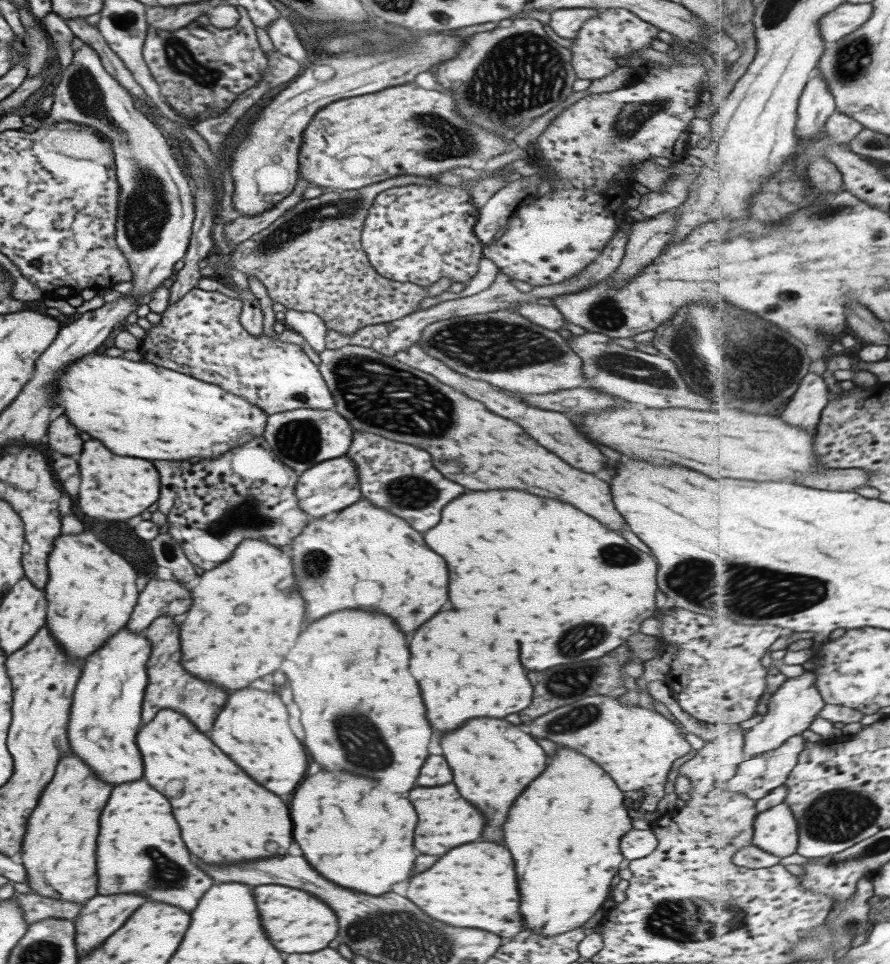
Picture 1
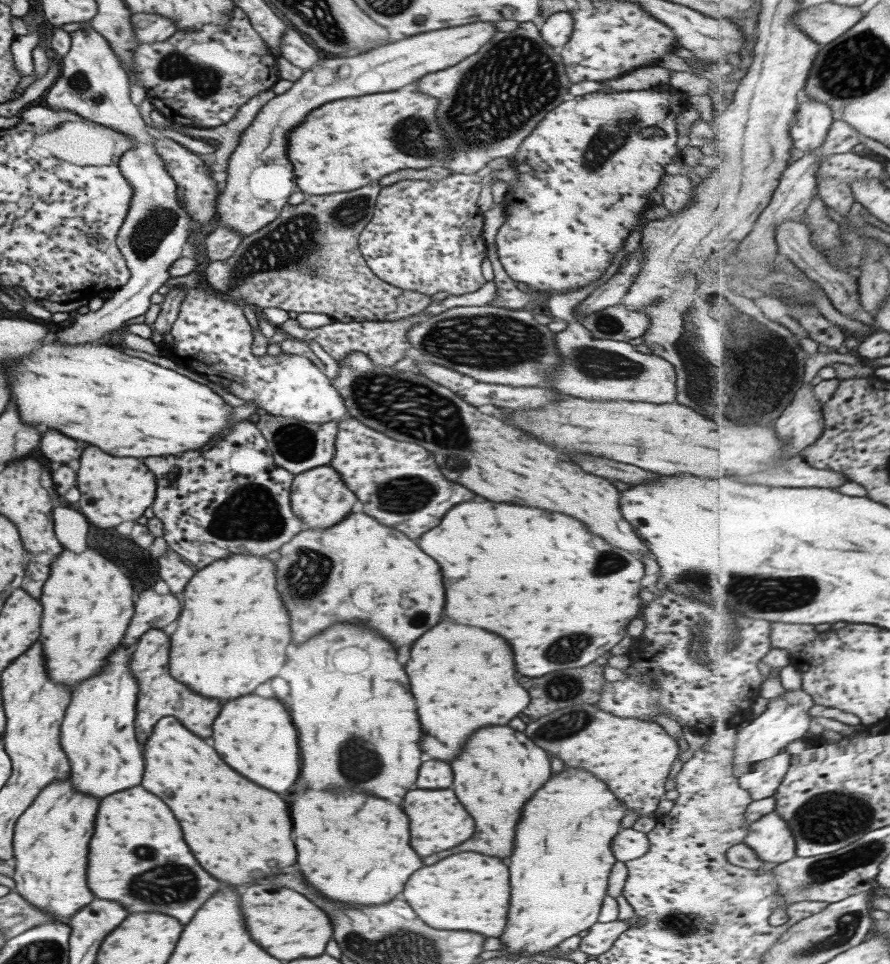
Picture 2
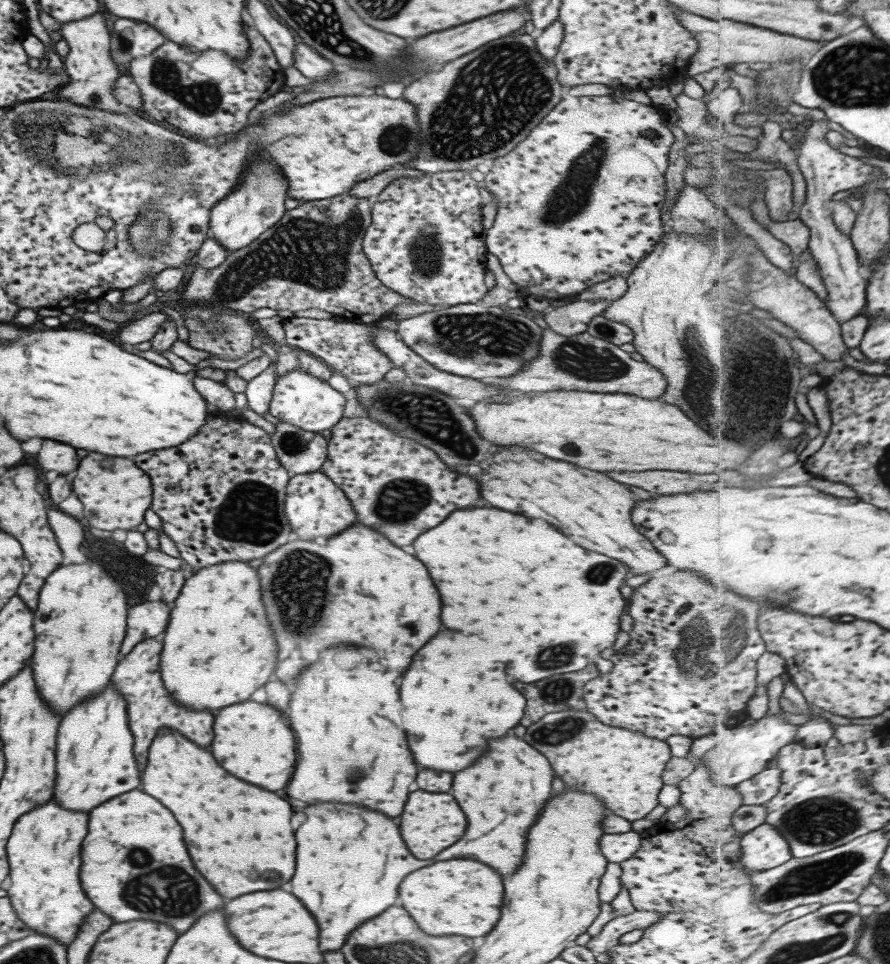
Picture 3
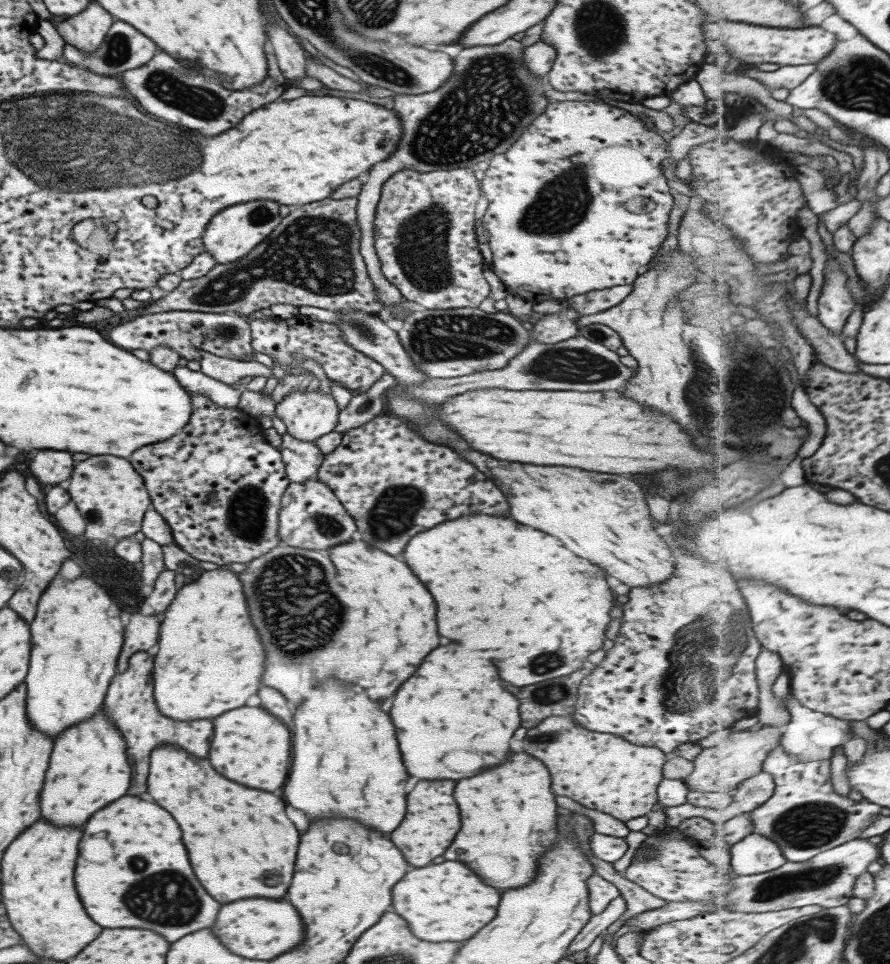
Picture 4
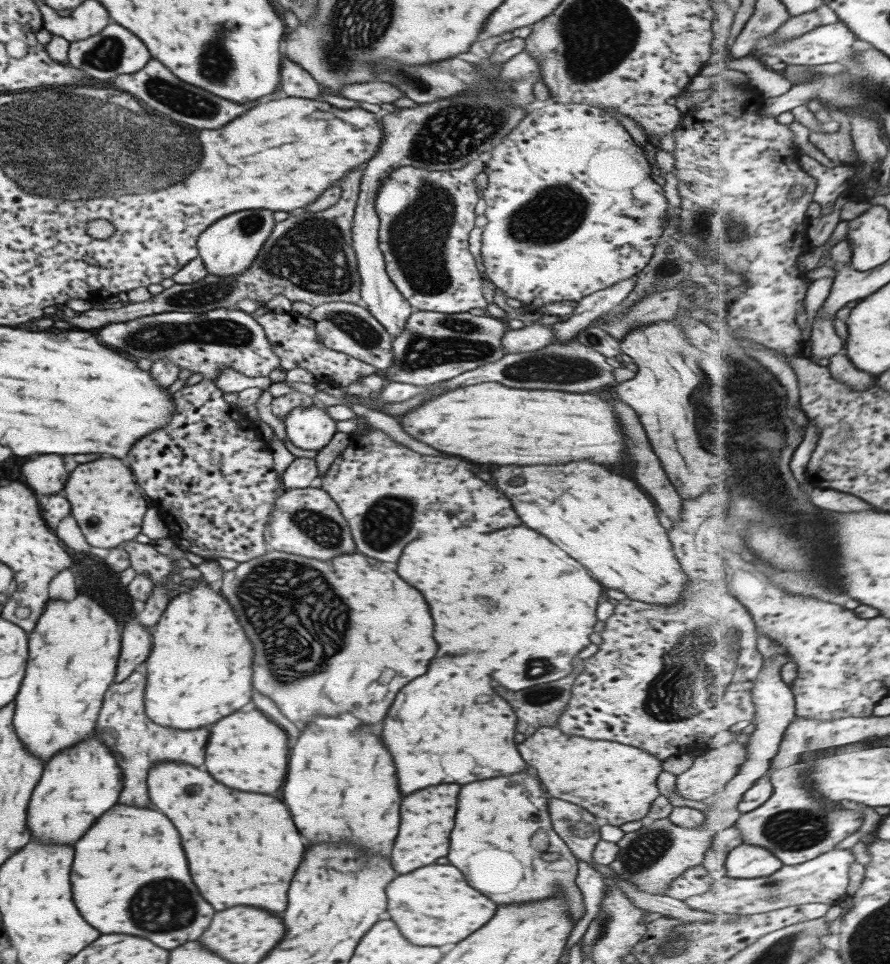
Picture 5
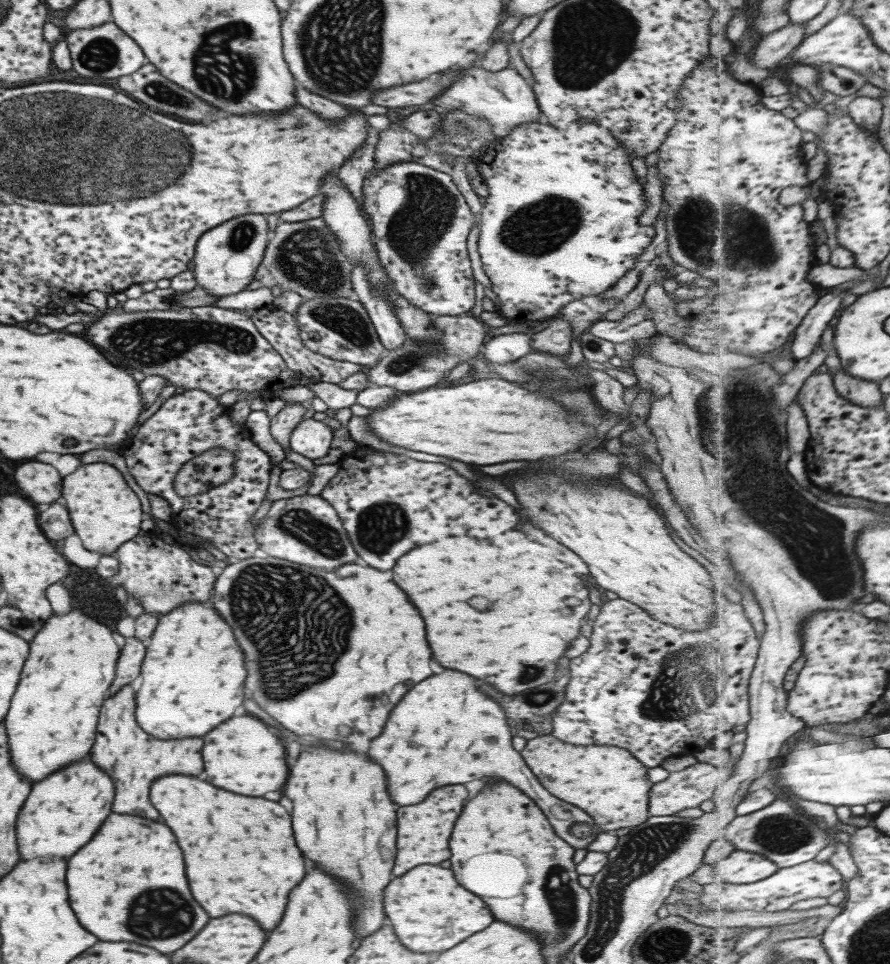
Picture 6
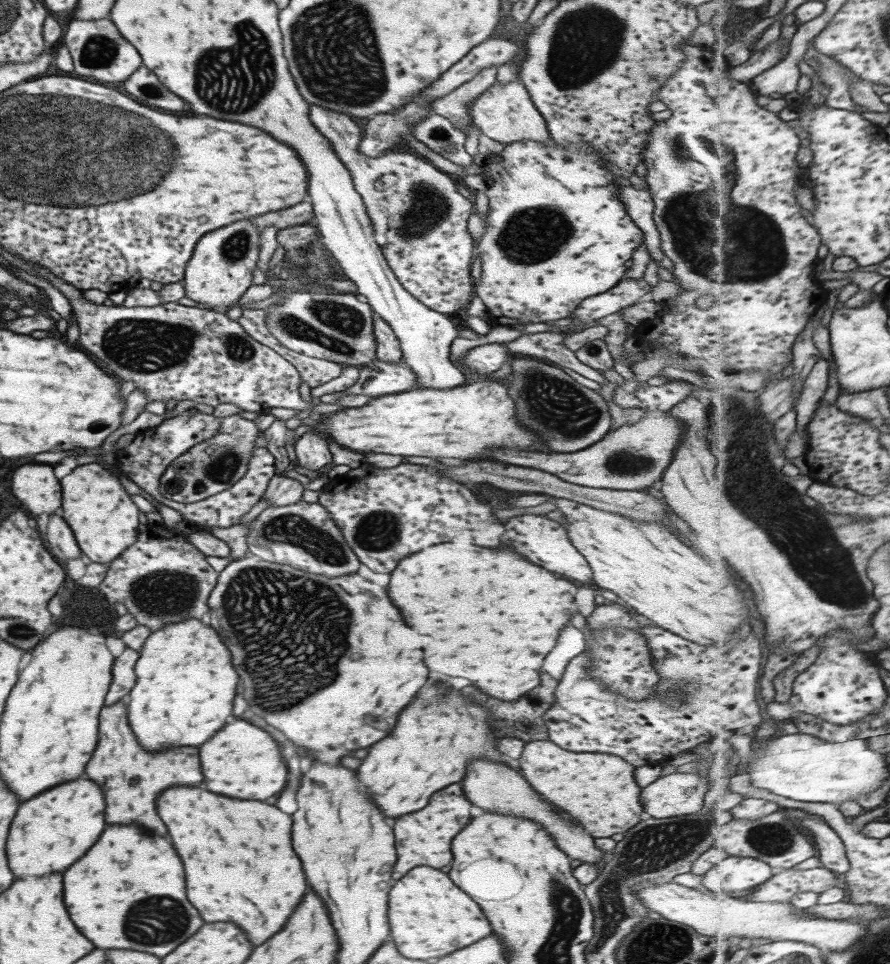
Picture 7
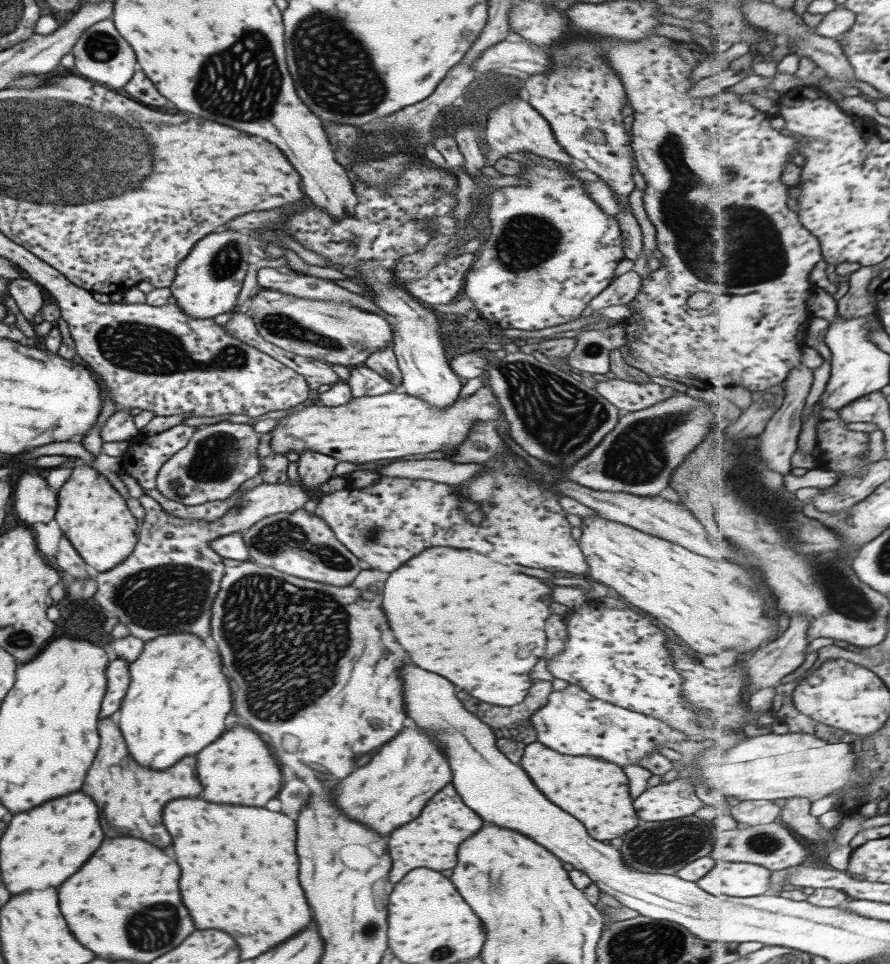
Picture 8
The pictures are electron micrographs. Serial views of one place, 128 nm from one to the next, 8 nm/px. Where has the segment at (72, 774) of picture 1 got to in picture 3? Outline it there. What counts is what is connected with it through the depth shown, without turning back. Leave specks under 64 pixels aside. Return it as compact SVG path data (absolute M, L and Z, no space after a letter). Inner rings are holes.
M51 798L45 804L31 808L27 814L19 816L12 826L11 834L5 845L7 865L9 869L9 888L6 898L9 900L13 913L33 933L38 933L51 939L61 947L69 948L74 942L85 916L93 910L91 902L79 888L79 846L87 832L87 814L67 812L55 804Z

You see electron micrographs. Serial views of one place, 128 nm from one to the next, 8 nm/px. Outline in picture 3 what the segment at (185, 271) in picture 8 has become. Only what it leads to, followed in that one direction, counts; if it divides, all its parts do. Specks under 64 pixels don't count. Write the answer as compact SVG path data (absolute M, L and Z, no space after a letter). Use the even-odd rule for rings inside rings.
M261 160L259 164L251 164L251 168L247 168L243 176L243 182L237 188L233 188L231 194L223 196L223 200L211 206L208 213L209 237L217 240L219 246L223 246L229 253L251 244L283 216L285 192L287 184L273 164L265 160Z

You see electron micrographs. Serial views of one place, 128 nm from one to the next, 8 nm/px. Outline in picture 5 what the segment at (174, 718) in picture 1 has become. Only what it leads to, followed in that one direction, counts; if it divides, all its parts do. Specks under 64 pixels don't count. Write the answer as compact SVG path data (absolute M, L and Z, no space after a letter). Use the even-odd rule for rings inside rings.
M171 761L155 762L146 774L146 790L153 806L163 812L181 836L181 846L187 858L189 874L201 898L215 912L231 906L253 906L273 914L283 912L287 884L303 858L303 842L297 834L287 808L271 796L229 790L211 780L207 772Z

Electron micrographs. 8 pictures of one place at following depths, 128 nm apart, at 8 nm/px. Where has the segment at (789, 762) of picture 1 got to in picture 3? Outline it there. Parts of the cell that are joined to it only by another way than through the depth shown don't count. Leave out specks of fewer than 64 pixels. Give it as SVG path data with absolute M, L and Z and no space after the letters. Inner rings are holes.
M774 759L761 774L737 785L736 788L743 794L743 805L761 806L775 798L780 792L782 774L783 770Z

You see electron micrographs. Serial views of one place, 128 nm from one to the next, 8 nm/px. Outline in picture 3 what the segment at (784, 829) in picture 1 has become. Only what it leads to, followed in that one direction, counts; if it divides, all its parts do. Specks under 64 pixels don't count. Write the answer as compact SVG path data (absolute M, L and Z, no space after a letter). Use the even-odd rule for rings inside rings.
M763 823L751 830L732 849L731 855L744 870L772 870L794 856L787 838L773 824Z

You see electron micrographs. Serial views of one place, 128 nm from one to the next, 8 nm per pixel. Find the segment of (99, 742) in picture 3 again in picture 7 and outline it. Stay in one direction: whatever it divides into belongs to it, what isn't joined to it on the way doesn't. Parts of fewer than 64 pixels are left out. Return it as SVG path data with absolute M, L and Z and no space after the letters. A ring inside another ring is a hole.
M75 778L71 782L63 782L55 788L47 788L45 792L33 796L31 800L19 804L15 818L9 826L7 842L5 842L5 856L7 856L7 866L11 868L13 878L23 878L23 876L45 876L45 874L55 874L55 872L65 872L75 860L79 860L91 844L99 838L99 832L103 832L103 794L101 790L91 782L81 778Z

